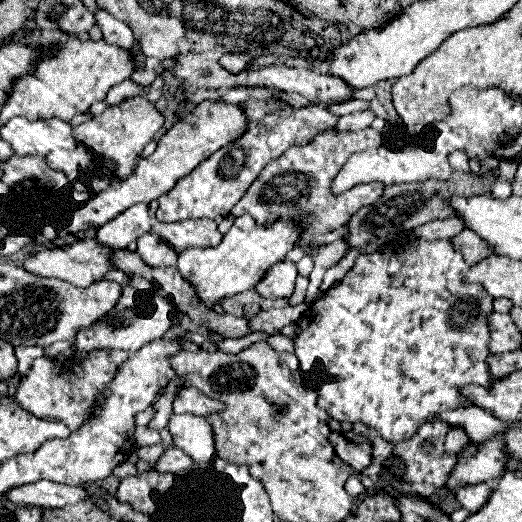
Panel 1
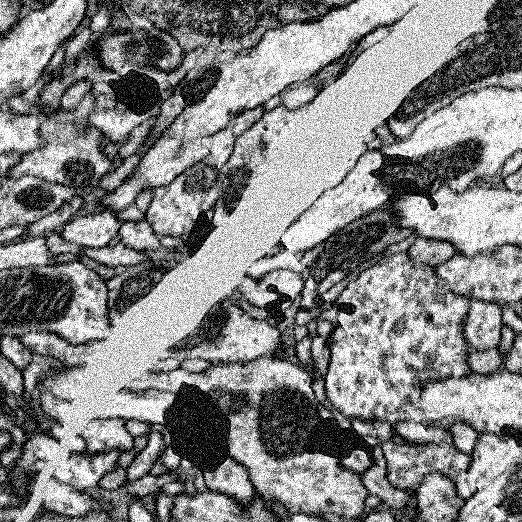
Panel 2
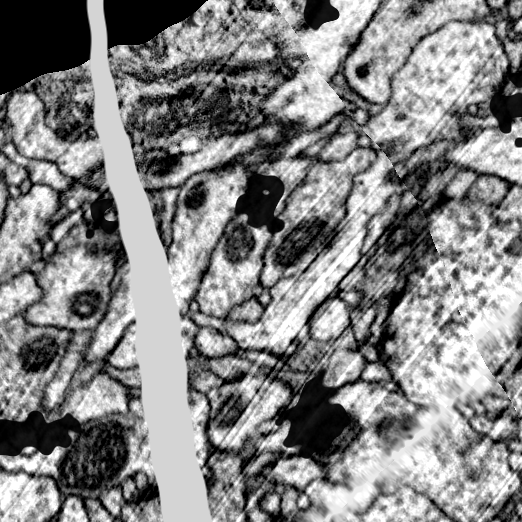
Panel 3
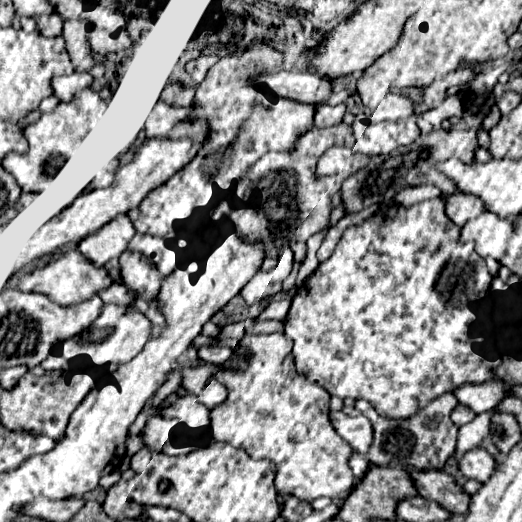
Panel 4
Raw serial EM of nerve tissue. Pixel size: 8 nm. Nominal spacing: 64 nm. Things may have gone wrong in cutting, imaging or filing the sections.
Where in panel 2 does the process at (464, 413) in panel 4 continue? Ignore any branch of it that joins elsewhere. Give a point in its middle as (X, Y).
(464, 437)

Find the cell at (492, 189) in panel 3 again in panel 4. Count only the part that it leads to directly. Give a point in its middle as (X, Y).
(459, 210)

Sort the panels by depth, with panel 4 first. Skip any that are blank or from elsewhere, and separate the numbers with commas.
4, 1, 3, 2

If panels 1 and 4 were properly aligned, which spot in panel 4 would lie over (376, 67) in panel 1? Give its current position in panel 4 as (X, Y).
(337, 62)

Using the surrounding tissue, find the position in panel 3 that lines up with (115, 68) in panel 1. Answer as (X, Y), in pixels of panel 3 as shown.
(57, 203)

